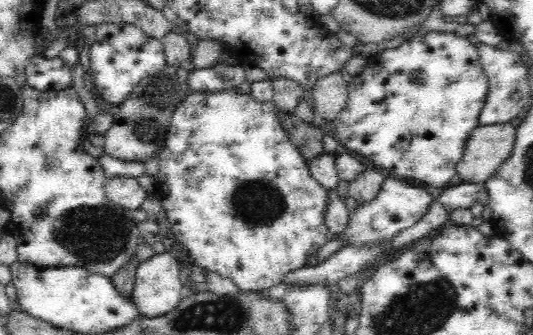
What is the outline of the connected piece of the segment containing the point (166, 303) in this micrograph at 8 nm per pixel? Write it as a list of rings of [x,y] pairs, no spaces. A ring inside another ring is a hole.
[[[168,251],[156,253],[151,258],[141,262],[135,269],[131,300],[137,306],[139,315],[143,318],[156,318],[173,311],[184,296],[183,281],[180,277],[180,267],[175,255]]]

